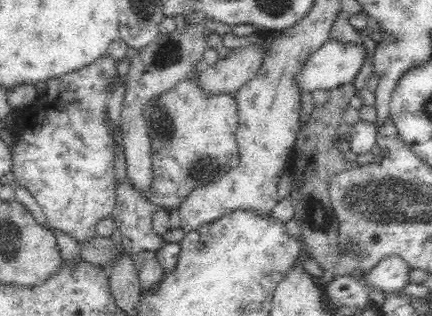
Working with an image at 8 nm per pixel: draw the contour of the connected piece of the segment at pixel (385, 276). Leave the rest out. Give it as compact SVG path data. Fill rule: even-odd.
M401 256L383 258L371 271L364 275L363 285L377 287L379 291L398 292L409 286L411 268Z

